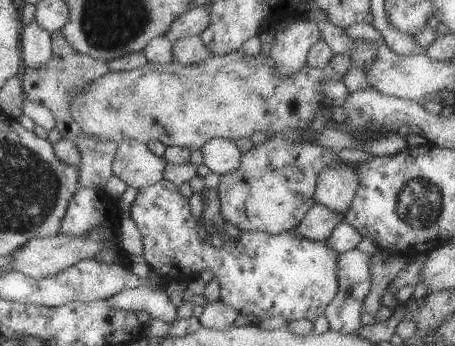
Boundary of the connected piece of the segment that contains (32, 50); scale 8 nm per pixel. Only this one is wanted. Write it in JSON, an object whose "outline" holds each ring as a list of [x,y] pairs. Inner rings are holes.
{"outline":[[[33,20],[22,29],[21,51],[24,68],[45,66],[53,58],[51,33]]]}

